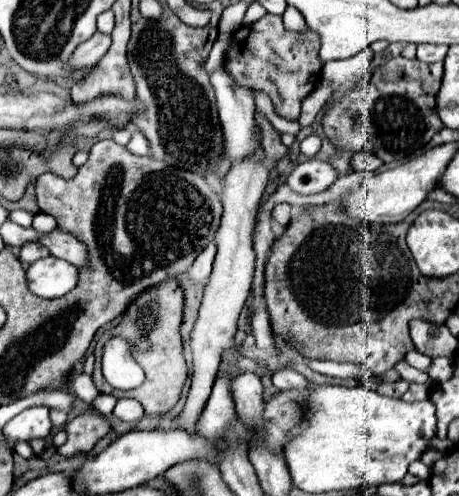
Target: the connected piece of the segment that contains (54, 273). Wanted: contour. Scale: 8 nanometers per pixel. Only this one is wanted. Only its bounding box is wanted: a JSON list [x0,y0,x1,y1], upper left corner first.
[26,256,76,300]

